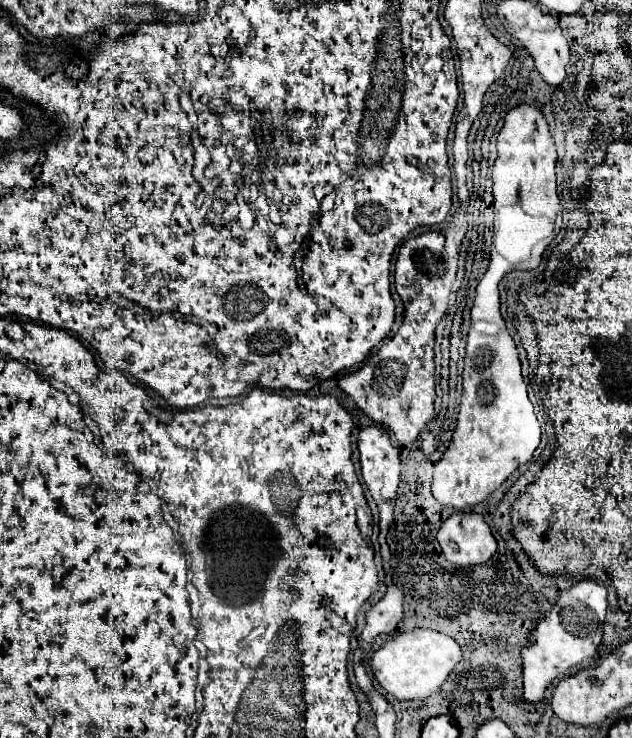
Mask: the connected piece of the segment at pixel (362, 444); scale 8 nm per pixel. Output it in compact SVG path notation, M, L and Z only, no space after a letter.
M367 426L359 432L359 460L361 460L361 474L363 480L373 496L379 511L379 536L380 549L389 549L387 544L387 534L393 520L393 506L395 506L395 496L397 496L397 486L399 486L399 450L391 444L389 434L385 428L379 426Z

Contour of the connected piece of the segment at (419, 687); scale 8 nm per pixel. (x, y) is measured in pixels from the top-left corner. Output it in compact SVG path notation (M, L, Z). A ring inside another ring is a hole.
M411 630L385 642L371 658L371 672L379 686L397 700L425 700L439 690L451 670L461 662L461 646L435 630Z

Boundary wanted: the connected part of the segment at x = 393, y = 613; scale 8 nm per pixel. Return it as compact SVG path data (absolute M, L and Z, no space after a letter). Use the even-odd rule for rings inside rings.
M389 584L387 594L367 612L367 628L363 632L363 648L369 648L375 636L385 632L395 632L399 620L403 618L403 592Z

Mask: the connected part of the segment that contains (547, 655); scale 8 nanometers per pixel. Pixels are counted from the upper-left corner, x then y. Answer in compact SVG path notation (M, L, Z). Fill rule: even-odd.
M591 580L579 582L559 596L559 600L553 606L553 610L549 612L549 616L537 624L537 628L529 636L529 644L523 648L523 696L527 698L527 702L533 702L533 704L541 702L545 698L547 686L555 678L563 678L573 666L579 666L581 662L591 660L595 656L595 652L601 644L601 636L603 636L605 612L607 612L607 590Z

